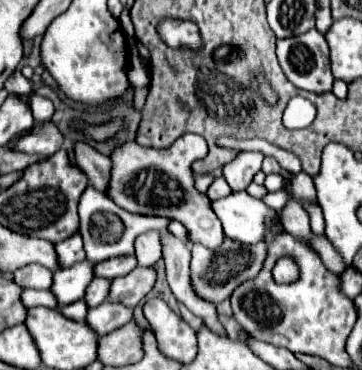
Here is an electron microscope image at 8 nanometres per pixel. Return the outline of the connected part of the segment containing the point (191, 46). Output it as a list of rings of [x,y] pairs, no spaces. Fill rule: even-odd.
[[[166,18],[159,23],[158,33],[171,48],[194,50],[194,52],[200,52],[204,48],[204,42],[200,40],[198,34],[198,26],[194,26],[194,22]]]

